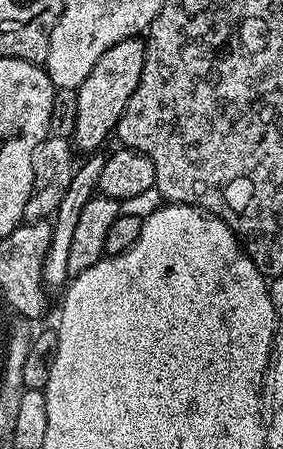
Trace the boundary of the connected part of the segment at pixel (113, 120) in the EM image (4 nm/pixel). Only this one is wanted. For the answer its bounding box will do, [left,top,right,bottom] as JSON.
[71,36,145,155]

